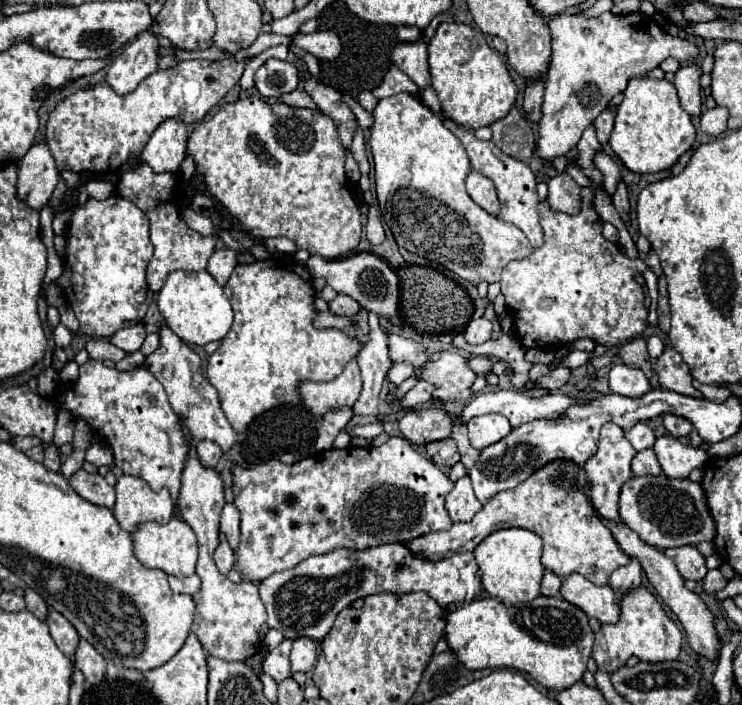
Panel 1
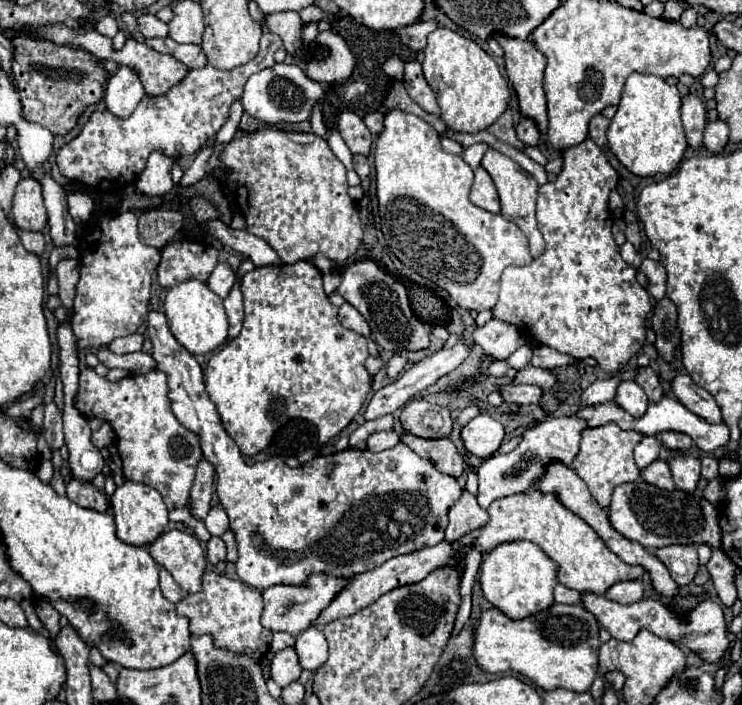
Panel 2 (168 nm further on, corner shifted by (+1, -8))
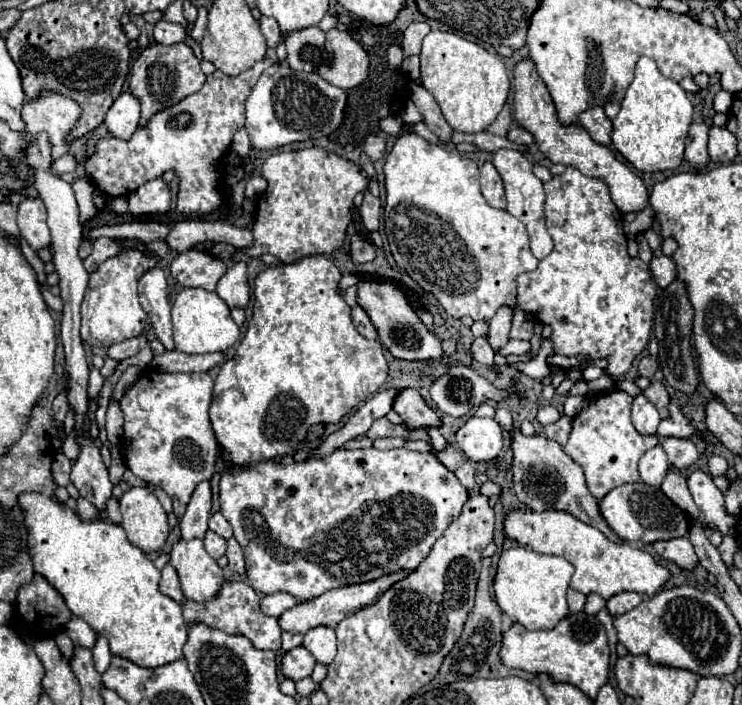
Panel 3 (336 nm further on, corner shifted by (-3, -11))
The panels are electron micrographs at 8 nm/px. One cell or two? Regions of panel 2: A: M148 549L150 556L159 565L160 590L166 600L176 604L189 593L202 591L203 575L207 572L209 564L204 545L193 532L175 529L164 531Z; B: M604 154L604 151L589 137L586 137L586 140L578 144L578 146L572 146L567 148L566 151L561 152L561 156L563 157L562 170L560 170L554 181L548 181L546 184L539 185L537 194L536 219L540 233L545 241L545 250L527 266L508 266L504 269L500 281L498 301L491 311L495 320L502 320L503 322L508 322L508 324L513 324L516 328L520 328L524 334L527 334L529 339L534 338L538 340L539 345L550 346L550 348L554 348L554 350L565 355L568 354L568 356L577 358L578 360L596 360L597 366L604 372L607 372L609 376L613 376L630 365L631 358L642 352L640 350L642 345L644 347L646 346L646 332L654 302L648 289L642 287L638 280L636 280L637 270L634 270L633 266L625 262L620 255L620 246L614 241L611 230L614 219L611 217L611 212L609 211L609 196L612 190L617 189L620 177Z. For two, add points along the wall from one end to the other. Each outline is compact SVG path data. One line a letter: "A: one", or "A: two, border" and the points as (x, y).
A: two, border (159, 567), (165, 567), (173, 579), (188, 593)
B: one

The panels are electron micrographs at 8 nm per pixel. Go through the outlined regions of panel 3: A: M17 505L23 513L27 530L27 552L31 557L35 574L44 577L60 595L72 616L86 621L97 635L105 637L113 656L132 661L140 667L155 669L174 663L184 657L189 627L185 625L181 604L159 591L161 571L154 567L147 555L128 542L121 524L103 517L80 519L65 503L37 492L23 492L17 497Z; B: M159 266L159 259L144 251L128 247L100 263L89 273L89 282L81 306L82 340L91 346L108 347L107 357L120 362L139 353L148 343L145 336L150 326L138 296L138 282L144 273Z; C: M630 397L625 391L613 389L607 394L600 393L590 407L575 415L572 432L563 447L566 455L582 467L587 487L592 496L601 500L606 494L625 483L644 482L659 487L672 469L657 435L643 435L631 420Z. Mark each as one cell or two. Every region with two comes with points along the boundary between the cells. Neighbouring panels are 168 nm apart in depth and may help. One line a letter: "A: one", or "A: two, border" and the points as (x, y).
A: one
B: two, border (143, 333), (116, 342), (109, 348)
C: two, border (660, 444), (652, 446), (638, 460), (637, 470), (641, 481)

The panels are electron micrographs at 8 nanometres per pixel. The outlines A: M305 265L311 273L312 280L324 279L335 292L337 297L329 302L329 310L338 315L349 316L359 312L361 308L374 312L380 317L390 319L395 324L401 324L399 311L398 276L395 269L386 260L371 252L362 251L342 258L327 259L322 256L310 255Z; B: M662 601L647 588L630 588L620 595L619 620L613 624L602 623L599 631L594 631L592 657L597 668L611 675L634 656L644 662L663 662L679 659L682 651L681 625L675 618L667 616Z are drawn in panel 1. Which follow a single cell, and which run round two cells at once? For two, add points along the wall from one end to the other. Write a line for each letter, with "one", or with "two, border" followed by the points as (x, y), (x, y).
A: two, border (338, 293), (346, 293), (362, 307)
B: one

